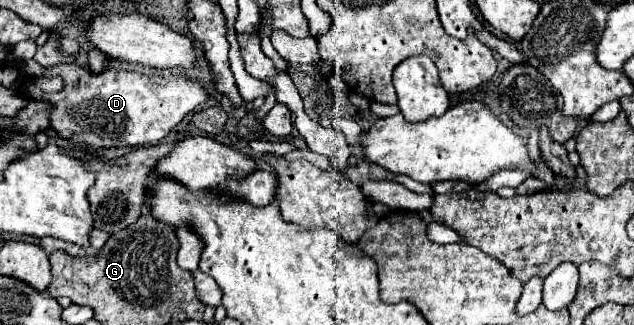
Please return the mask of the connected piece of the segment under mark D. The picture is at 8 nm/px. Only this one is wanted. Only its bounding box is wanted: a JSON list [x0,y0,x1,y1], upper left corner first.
[22,65,208,151]

